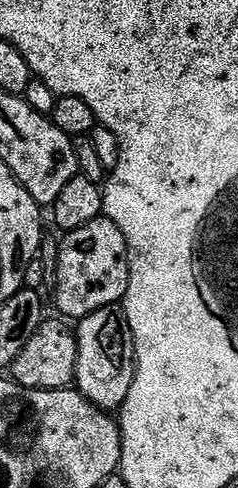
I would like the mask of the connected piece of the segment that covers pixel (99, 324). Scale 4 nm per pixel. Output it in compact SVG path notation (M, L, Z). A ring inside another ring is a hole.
M110 307L100 308L97 312L91 312L83 317L77 324L77 335L79 344L79 353L77 354L76 370L74 383L78 391L82 392L96 408L100 410L115 410L123 403L123 399L129 394L131 385L132 369L123 365L123 348L125 352L125 340L119 337L119 328L121 332L121 320L118 315L115 316Z

